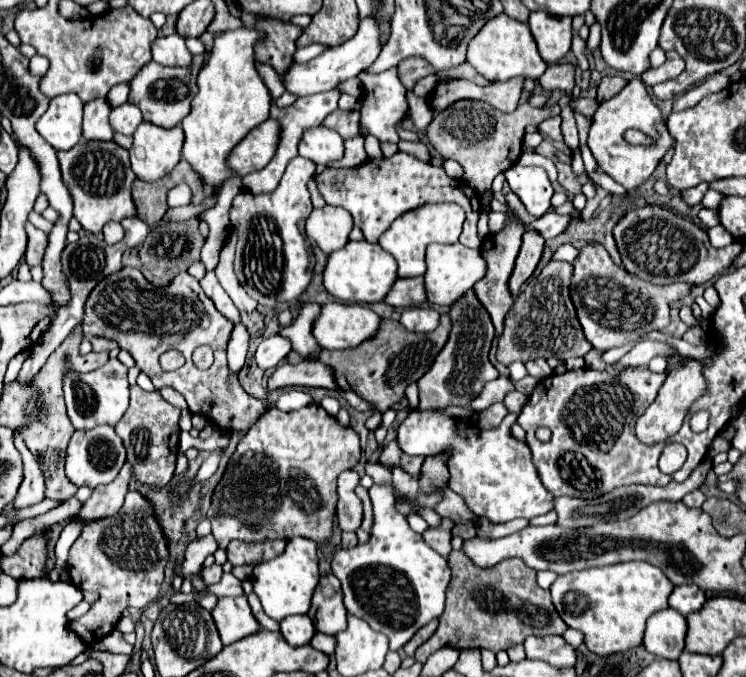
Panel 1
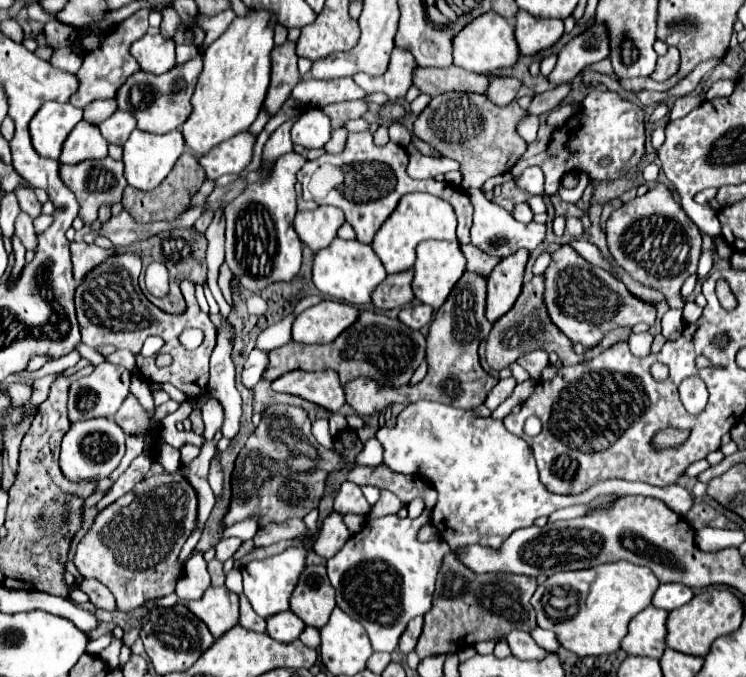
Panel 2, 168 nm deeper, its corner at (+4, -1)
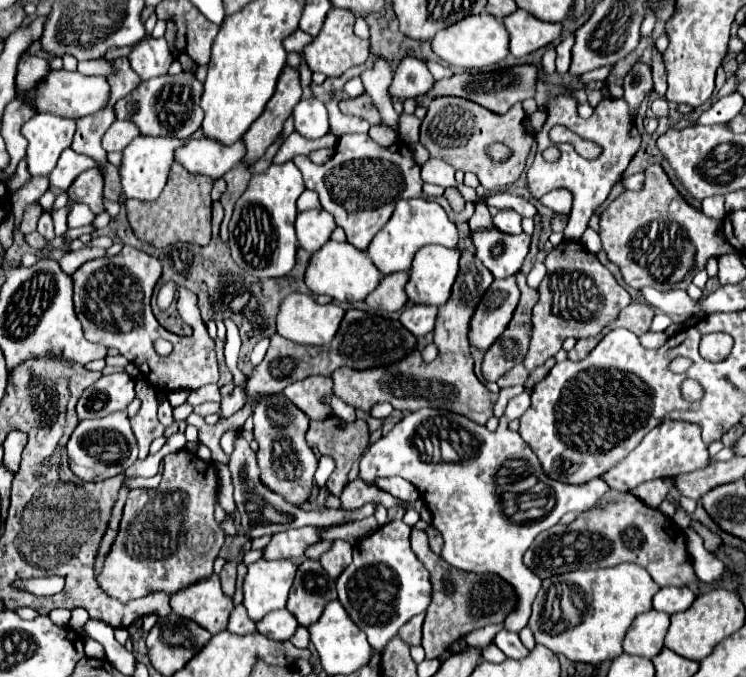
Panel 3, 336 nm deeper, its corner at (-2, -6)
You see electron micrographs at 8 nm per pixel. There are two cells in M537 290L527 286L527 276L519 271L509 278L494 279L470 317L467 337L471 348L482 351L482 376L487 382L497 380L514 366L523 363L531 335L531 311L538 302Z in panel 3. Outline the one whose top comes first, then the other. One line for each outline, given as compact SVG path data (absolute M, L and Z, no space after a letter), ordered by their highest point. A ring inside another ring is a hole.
M519 271L516 275L516 283L520 292L520 298L516 310L510 320L510 323L504 330L503 334L498 337L494 345L485 352L482 360L482 376L487 382L497 382L497 380L506 372L510 371L514 366L523 363L524 357L529 348L531 335L531 311L538 302L539 293L537 290L530 289L527 286L527 276Z
M516 275L493 280L470 317L467 337L471 348L485 353L494 345L510 323L520 296Z

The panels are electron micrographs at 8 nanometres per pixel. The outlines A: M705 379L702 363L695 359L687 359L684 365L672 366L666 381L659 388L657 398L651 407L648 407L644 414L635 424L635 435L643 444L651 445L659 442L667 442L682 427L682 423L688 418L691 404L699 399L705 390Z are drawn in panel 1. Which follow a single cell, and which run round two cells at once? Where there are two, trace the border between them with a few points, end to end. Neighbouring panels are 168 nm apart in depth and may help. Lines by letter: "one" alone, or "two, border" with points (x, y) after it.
A: one

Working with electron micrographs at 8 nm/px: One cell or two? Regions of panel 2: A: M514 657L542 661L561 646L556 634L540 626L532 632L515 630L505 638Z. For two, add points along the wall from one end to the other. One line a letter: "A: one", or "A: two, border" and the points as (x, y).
A: two, border (530, 632), (529, 634), (541, 646), (551, 651)

